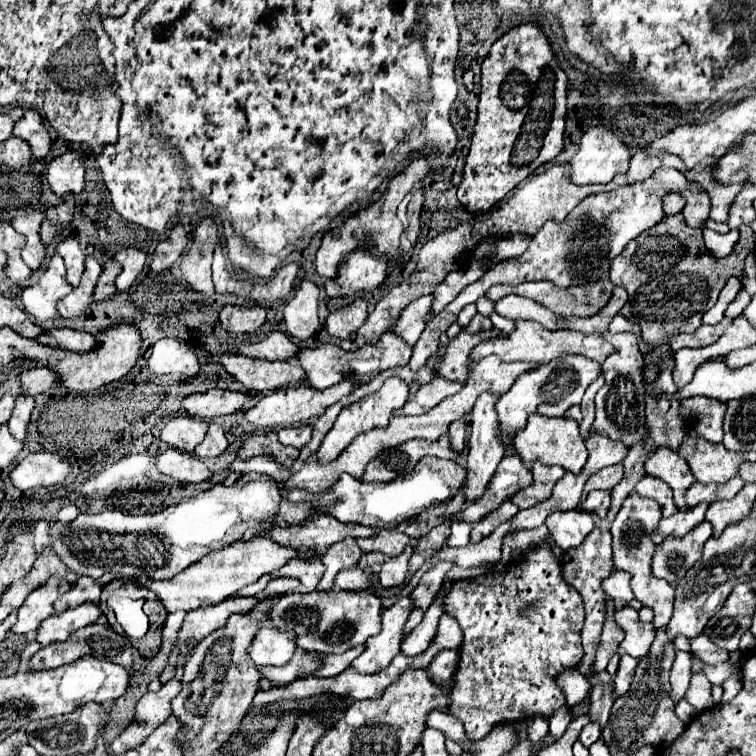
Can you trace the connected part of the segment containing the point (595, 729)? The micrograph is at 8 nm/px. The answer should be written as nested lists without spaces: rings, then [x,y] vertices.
[[[586,724],[586,726],[582,728],[578,740],[580,740],[586,748],[590,748],[590,744],[594,744],[594,742],[600,738],[600,732],[602,732],[602,730],[600,730],[598,724]]]

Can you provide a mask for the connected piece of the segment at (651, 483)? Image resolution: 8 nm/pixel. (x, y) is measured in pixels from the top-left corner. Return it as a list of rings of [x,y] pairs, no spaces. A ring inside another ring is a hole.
[[[644,476],[638,484],[636,484],[636,494],[644,496],[644,498],[652,498],[662,506],[662,516],[672,516],[678,512],[678,506],[672,500],[672,490],[668,488],[668,484],[664,484],[662,480]]]

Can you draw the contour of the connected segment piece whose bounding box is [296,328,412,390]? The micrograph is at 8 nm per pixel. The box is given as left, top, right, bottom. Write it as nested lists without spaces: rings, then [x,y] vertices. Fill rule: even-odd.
[[[388,328],[380,340],[376,344],[366,344],[354,352],[346,352],[342,350],[340,346],[336,344],[320,344],[316,348],[302,348],[298,350],[296,358],[300,362],[300,366],[304,368],[306,372],[306,382],[308,386],[314,386],[314,388],[328,388],[332,384],[338,384],[340,380],[344,380],[346,376],[356,376],[356,380],[362,384],[362,382],[368,382],[372,380],[376,374],[380,374],[382,370],[388,370],[388,368],[394,368],[394,366],[404,366],[408,364],[412,356],[412,346],[402,340],[392,328]]]

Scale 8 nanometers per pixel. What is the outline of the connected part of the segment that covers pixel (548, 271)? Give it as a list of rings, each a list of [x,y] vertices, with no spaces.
[[[660,166],[658,170],[654,170],[650,178],[642,182],[636,182],[632,186],[622,186],[612,192],[590,194],[566,216],[566,220],[562,222],[548,220],[548,224],[544,224],[544,228],[534,236],[534,240],[530,242],[528,250],[522,256],[498,262],[480,280],[468,284],[468,288],[464,288],[464,292],[460,292],[460,296],[456,296],[456,300],[448,304],[440,314],[432,316],[432,320],[426,324],[422,336],[414,346],[414,354],[420,354],[420,366],[424,364],[424,360],[428,360],[428,356],[432,356],[432,352],[436,352],[440,334],[444,334],[456,322],[458,312],[466,304],[472,304],[478,298],[482,298],[492,286],[502,286],[502,284],[518,286],[526,280],[532,282],[550,280],[558,288],[568,288],[604,278],[610,270],[610,264],[606,264],[606,260],[618,256],[630,240],[634,240],[638,234],[656,226],[660,220],[666,218],[662,202],[664,196],[668,196],[670,192],[678,192],[686,200],[680,212],[684,216],[684,222],[690,228],[704,228],[704,222],[710,220],[710,208],[712,208],[710,196],[698,182],[688,182],[684,174],[678,172],[676,168]]]

